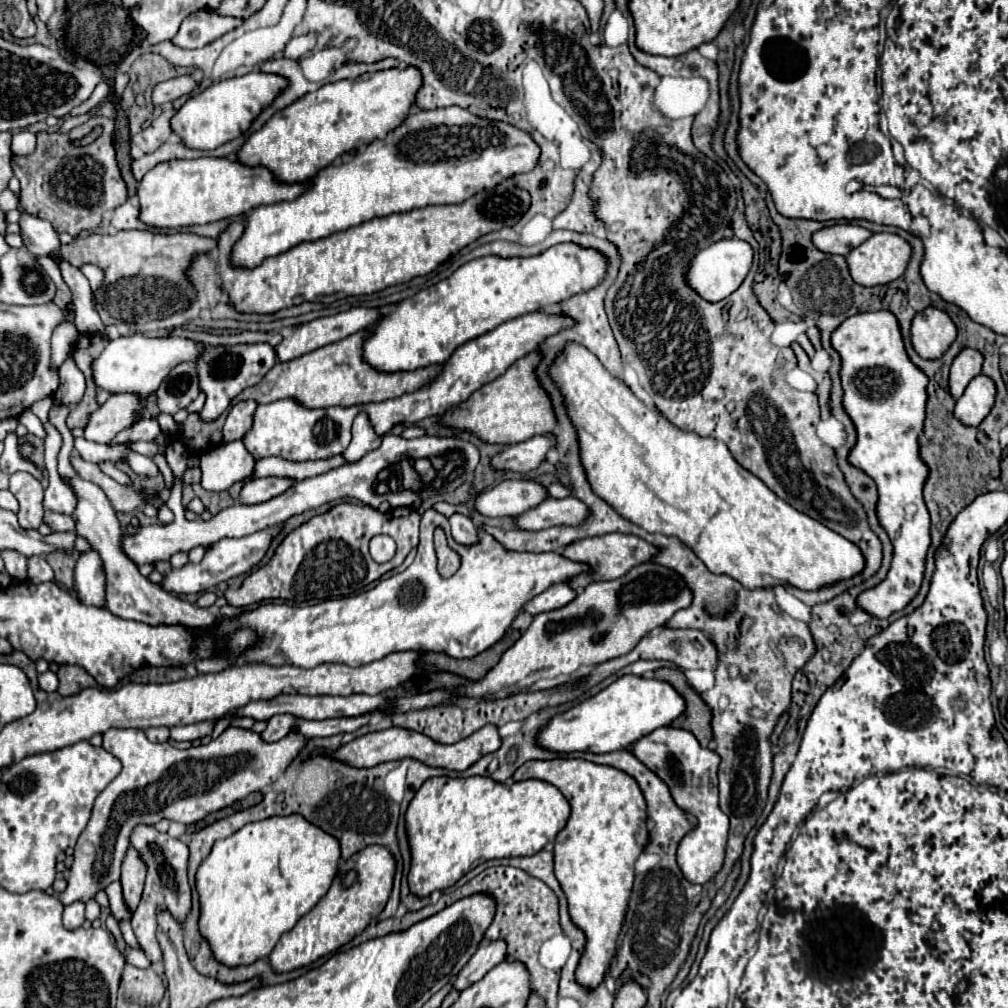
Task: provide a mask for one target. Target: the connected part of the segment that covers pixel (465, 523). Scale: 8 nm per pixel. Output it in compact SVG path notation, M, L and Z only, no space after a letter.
M455 512L453 516L449 516L449 524L451 524L451 536L459 544L475 544L477 542L475 524L465 514Z

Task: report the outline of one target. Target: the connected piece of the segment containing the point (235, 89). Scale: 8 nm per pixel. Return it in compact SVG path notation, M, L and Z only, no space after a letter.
M249 72L241 78L215 82L201 94L191 96L181 106L181 110L171 120L171 128L183 138L187 146L199 150L213 150L245 134L253 124L253 120L287 88L287 84L289 84L287 78L265 72Z

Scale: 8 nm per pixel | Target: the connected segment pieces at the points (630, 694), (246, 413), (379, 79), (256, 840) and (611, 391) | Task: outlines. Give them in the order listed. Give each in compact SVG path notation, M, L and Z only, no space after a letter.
M625 674L599 694L587 698L563 714L553 716L551 722L539 732L537 740L543 748L553 752L607 754L633 746L633 742L651 734L653 730L669 726L683 712L685 700L669 682Z
M241 400L231 408L223 426L223 442L241 440L251 430L255 408L257 408L255 400Z
M413 66L379 70L361 74L355 80L325 84L287 106L287 110L279 110L267 126L251 134L239 150L239 160L247 166L267 166L275 178L283 178L283 182L311 180L341 154L381 140L403 124L421 84L423 76L417 68L413 70Z
M301 814L249 822L229 838L215 842L211 854L197 870L197 892L201 902L199 932L211 942L215 958L227 962L227 966L239 966L269 956L281 934L289 932L295 922L327 894L337 874L339 856L339 842L319 826L307 822Z
M567 344L565 346L565 352L555 360L555 364L551 366L551 376L553 380L557 382L557 386L561 388L561 392L565 394L565 400L567 400L567 406L569 406L569 414L571 414L571 420L575 422L575 428L577 428L577 434L579 434L579 444L581 444L581 462L583 462L583 468L587 472L587 480L591 484L591 488L595 490L597 496L601 496L607 504L611 504L623 518L627 518L629 522L645 528L647 532L659 532L659 534L665 534L665 536L675 536L679 538L683 544L691 546L691 550L695 550L695 554L699 554L699 558L703 560L703 564L713 572L713 574L727 574L731 576L733 580L737 580L743 588L747 590L757 590L757 588L773 588L773 586L793 586L793 588L799 588L799 590L821 590L821 588L827 588L827 586L833 586L841 580L849 580L857 574L863 572L865 568L865 558L861 554L861 550L849 542L847 538L843 538L841 534L829 530L827 526L823 526L821 522L809 518L807 514L795 510L793 506L789 506L785 500L781 500L775 492L771 492L757 476L753 476L751 472L747 472L745 468L741 468L731 452L727 450L727 446L721 442L721 440L715 440L715 438L701 438L693 432L683 432L679 430L677 426L673 426L667 418L663 418L661 414L649 410L623 382L619 382L617 378L613 378L603 366L601 362L581 344Z

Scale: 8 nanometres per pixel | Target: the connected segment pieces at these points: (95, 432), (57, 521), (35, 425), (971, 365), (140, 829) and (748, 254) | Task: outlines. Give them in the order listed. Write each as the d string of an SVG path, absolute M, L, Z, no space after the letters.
M135 392L113 394L109 398L109 406L101 406L99 410L95 410L95 414L91 414L91 420L85 428L85 438L99 444L107 444L115 438L117 432L131 426L137 420L137 414L147 414L149 408L153 410L155 404L157 394L147 396L145 406L143 398Z
M45 510L43 520L51 526L53 532L73 532L75 530L75 520L67 514L57 514L57 512Z
M25 410L25 412L23 412L23 426L25 426L25 428L31 432L31 434L45 438L43 424L39 422L39 418L37 418L37 416L35 416L31 410Z
M963 348L955 356L951 364L951 376L949 376L949 390L955 400L965 392L967 384L977 374L981 374L981 364L983 364L983 354L975 348Z
M137 826L131 834L131 846L137 848L143 856L143 860L147 862L147 880L145 880L145 890L141 896L141 902L137 906L137 910L133 912L131 918L131 926L133 932L145 952L145 956L155 964L161 962L161 946L155 938L155 930L157 930L157 914L159 912L171 912L171 916L183 924L185 918L191 912L191 888L187 882L187 858L189 858L189 848L177 840L171 838L169 834L161 834L157 832L153 826Z
M725 238L725 240L711 244L709 248L701 250L693 258L691 270L687 272L687 282L691 282L691 288L697 290L705 300L717 302L717 300L727 298L731 292L735 292L741 286L741 282L745 280L745 276L751 268L751 262L753 262L751 244L747 244L745 240L739 240L739 238Z

